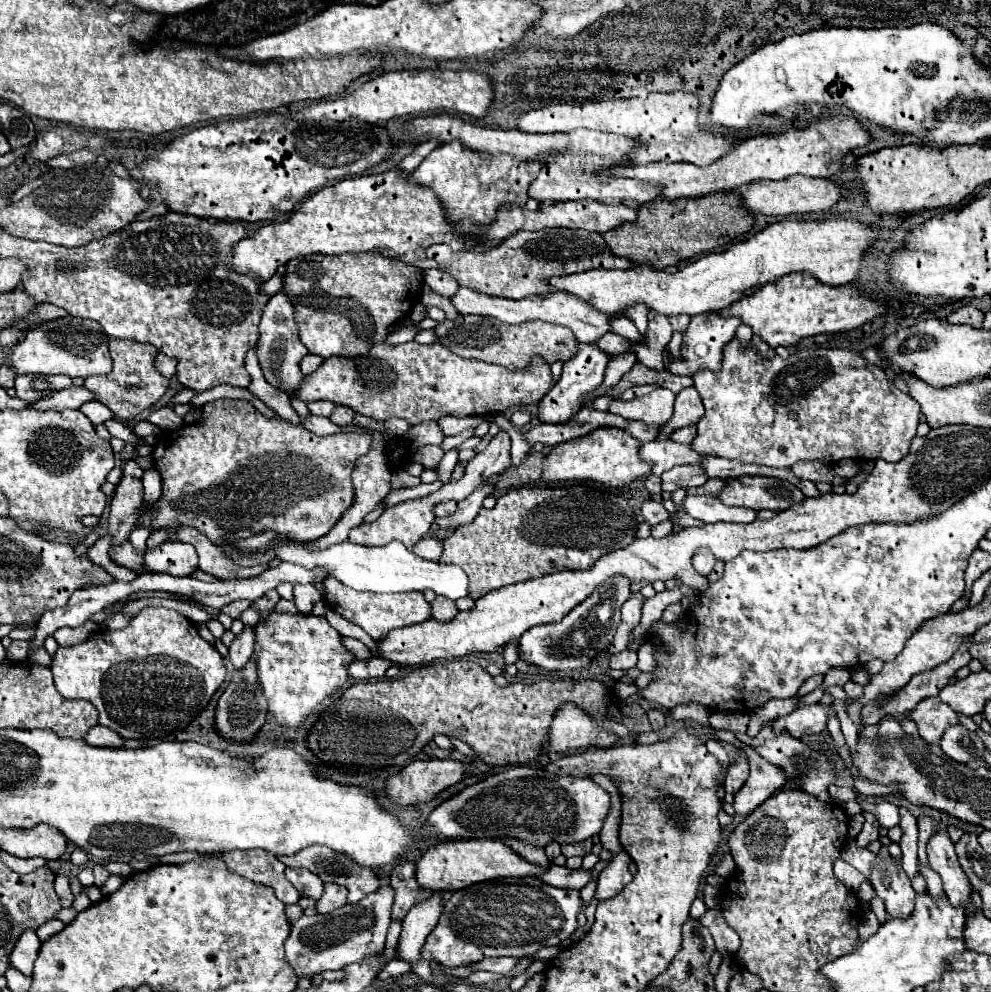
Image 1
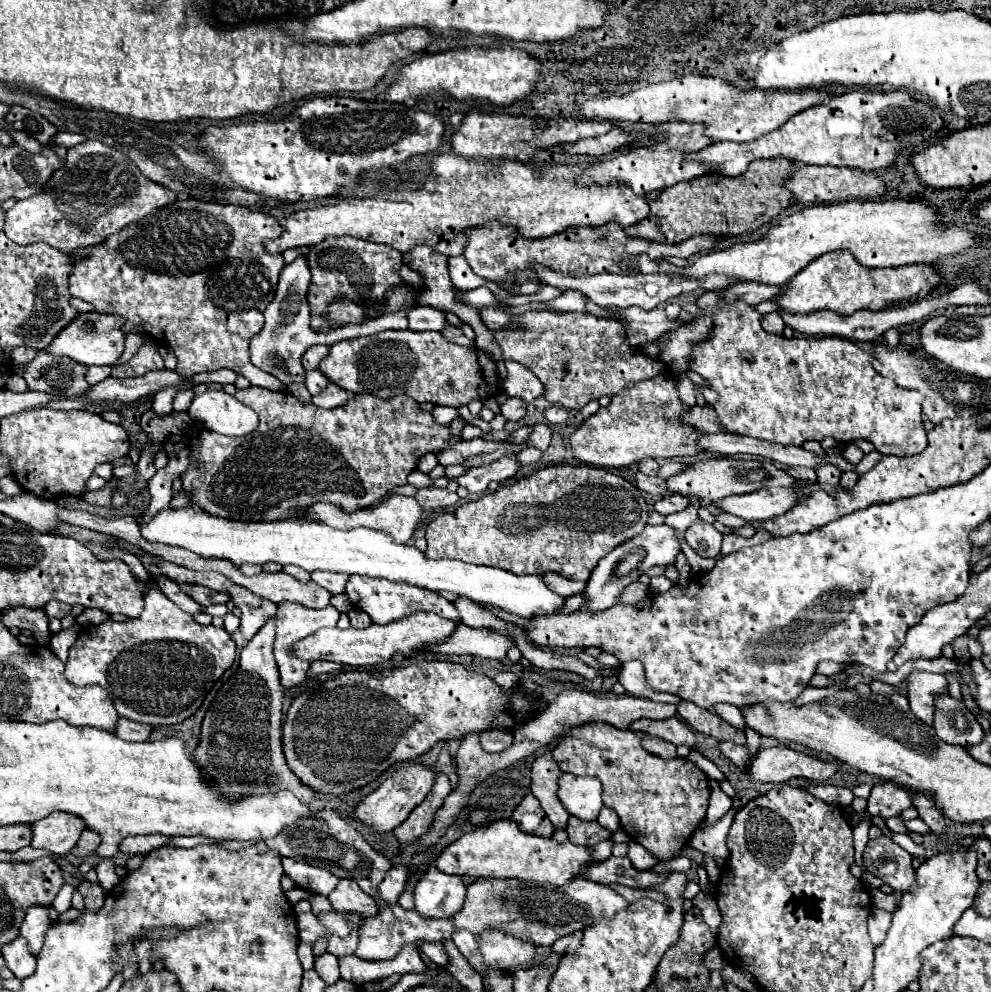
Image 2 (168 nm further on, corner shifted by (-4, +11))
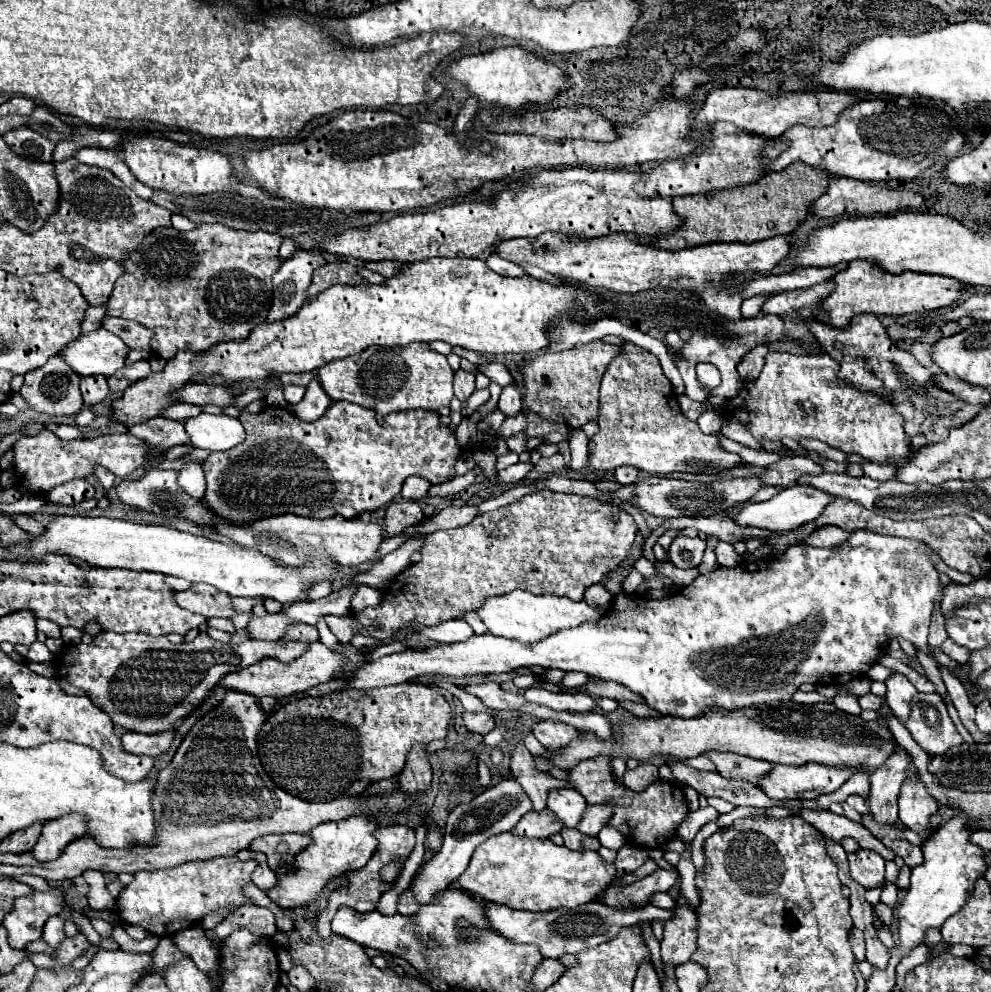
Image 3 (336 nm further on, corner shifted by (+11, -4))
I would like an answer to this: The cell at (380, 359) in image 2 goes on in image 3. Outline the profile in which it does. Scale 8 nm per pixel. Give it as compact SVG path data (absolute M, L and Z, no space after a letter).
M409 343L405 347L367 347L359 355L335 359L317 369L323 391L333 401L353 401L377 411L379 417L391 411L425 409L439 411L453 399L453 369L445 355L433 351L427 343Z

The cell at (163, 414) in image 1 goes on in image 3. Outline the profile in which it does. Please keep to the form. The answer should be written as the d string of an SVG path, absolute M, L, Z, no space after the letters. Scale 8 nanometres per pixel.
M177 403L177 405L171 405L167 407L161 417L165 419L175 419L175 421L183 421L183 419L189 419L193 415L199 415L201 413L201 407L197 405L185 405L185 403Z

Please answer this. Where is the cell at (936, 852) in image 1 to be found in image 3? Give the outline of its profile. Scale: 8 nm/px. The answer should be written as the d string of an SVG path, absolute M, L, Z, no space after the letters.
M903 783L898 797L898 817L901 823L917 835L929 835L929 819L939 809L939 803L917 783Z

